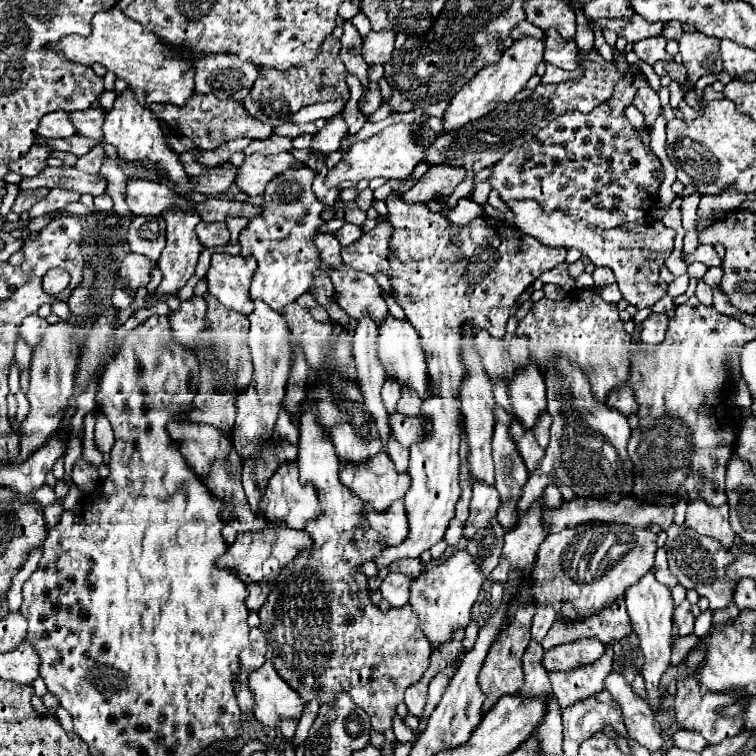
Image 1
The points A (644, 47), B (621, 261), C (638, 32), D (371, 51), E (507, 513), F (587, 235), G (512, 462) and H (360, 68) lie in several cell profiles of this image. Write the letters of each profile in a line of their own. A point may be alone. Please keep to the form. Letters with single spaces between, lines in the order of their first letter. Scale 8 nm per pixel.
A
B F
C
D
E G
H

